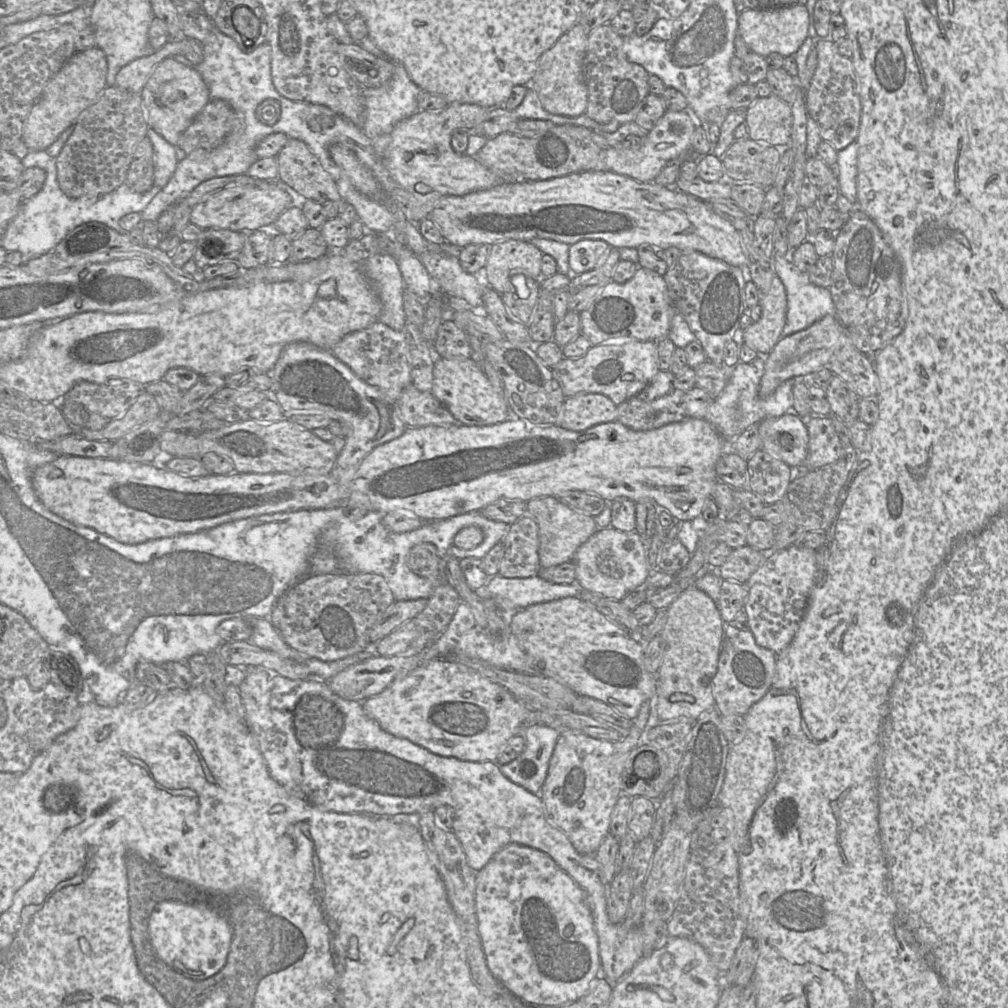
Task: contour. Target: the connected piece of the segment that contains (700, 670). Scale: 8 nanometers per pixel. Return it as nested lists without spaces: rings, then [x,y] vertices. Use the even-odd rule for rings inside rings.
[[[694,585],[686,588],[667,608],[661,636],[666,648],[656,673],[656,708],[661,721],[695,721],[703,712],[715,708],[713,678],[724,633],[724,622],[713,599]]]

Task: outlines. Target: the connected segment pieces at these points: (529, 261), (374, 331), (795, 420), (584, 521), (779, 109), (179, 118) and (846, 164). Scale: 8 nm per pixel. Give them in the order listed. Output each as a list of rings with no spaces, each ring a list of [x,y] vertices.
[[[510,239],[493,244],[484,266],[490,286],[502,295],[508,291],[508,281],[514,274],[541,280],[542,256],[530,242]]]
[[[382,322],[346,335],[333,347],[331,353],[346,364],[357,377],[375,387],[392,402],[396,402],[402,392],[412,384],[405,333]]]
[[[786,413],[758,423],[762,450],[799,470],[808,453],[809,434],[805,419]]]
[[[555,496],[531,499],[527,502],[527,514],[538,524],[542,568],[573,561],[577,549],[599,529],[594,517],[572,509]]]
[[[770,94],[758,97],[747,109],[749,138],[783,149],[789,147],[792,134],[791,106]]]
[[[167,57],[152,71],[139,93],[146,113],[146,122],[156,133],[176,146],[181,134],[211,100],[209,89],[194,69]]]
[[[854,141],[837,151],[836,177],[839,190],[850,202],[857,203],[858,198],[858,155],[859,143]]]

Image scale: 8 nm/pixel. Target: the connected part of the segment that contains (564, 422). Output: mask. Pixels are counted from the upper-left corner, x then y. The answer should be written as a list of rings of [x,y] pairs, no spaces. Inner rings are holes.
[[[582,393],[566,398],[558,425],[572,431],[584,431],[616,419],[617,405],[609,397]]]

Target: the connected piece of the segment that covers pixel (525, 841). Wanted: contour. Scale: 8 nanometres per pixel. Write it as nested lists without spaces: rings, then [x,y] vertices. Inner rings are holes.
[[[245,667],[246,676],[242,683],[239,685],[239,692],[243,701],[246,711],[246,724],[255,736],[259,745],[260,751],[266,761],[271,777],[281,784],[285,790],[290,794],[306,801],[308,804],[319,808],[324,811],[331,811],[345,814],[367,814],[374,816],[393,816],[393,815],[419,815],[429,810],[435,810],[442,805],[448,805],[453,808],[453,827],[452,831],[459,840],[462,849],[466,854],[469,866],[475,871],[479,872],[484,868],[492,857],[504,846],[510,843],[517,843],[527,847],[538,849],[549,855],[557,865],[566,872],[585,892],[587,903],[590,908],[596,934],[598,936],[599,955],[601,967],[606,975],[605,980],[610,982],[618,982],[622,979],[633,967],[646,955],[650,954],[655,948],[660,948],[664,944],[667,935],[665,934],[666,923],[659,922],[644,922],[635,927],[627,927],[620,924],[613,924],[607,915],[607,891],[608,886],[604,885],[599,876],[599,864],[596,860],[595,854],[581,854],[579,853],[568,837],[557,827],[551,824],[546,815],[543,801],[539,794],[533,794],[524,789],[518,784],[513,783],[500,770],[500,765],[497,762],[484,761],[473,762],[464,761],[455,757],[443,757],[430,752],[429,750],[421,747],[406,738],[394,736],[383,730],[378,722],[369,716],[364,711],[362,702],[347,700],[336,693],[334,693],[327,681],[324,680],[291,680],[289,678],[279,675],[275,671],[270,671],[264,667]]]

